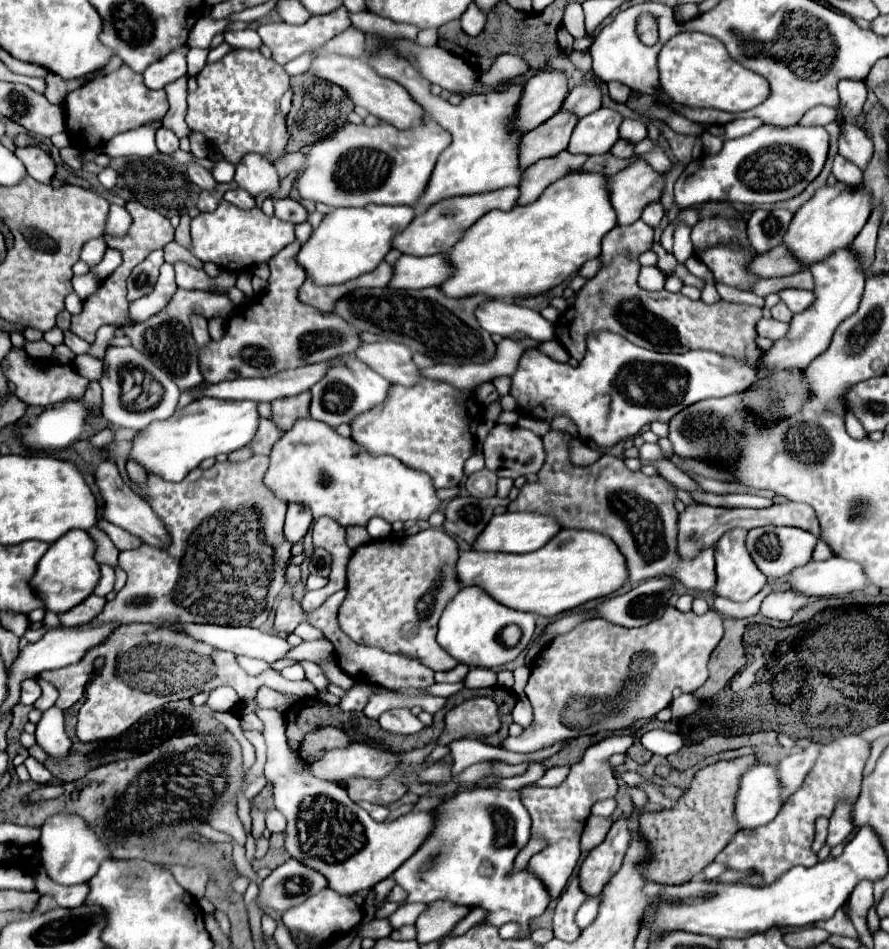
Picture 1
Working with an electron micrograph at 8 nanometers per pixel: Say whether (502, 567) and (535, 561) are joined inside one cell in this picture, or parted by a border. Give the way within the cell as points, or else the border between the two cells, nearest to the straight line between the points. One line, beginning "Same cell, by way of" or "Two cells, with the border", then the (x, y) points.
Same cell, by way of (518, 561)

